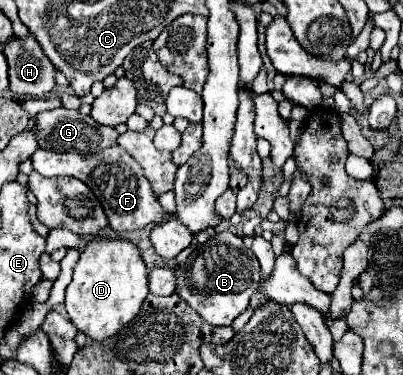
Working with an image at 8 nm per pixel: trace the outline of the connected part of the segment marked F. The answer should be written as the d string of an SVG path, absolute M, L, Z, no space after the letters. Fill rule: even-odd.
M119 145L109 147L103 151L103 159L99 157L83 157L83 155L73 155L73 153L53 153L53 151L43 151L37 149L31 155L33 169L41 173L43 177L55 177L55 175L69 175L77 177L87 187L97 195L97 199L103 203L103 209L107 213L111 229L117 233L123 231L133 231L141 229L149 223L161 223L167 219L167 213L163 211L161 203L151 191L149 181L145 179L139 163Z

